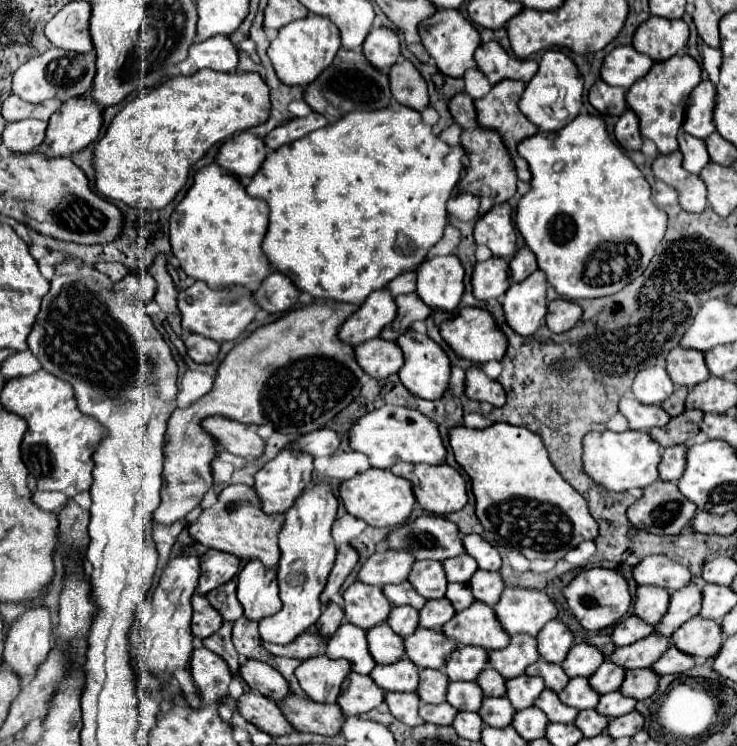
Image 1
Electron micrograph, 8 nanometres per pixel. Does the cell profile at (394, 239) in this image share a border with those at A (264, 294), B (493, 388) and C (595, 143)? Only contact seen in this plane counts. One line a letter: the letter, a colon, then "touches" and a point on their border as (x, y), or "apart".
A: touches (289, 278)
B: apart
C: apart

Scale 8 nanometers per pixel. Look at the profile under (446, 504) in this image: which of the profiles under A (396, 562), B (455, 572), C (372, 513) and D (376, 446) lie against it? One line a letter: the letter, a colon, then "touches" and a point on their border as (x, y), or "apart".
A: apart
B: apart
C: touches (406, 480)
D: touches (416, 463)

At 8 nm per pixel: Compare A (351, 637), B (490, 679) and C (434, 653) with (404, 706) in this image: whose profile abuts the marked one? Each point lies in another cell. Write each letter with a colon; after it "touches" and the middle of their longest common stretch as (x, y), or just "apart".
A: apart
B: apart
C: apart

